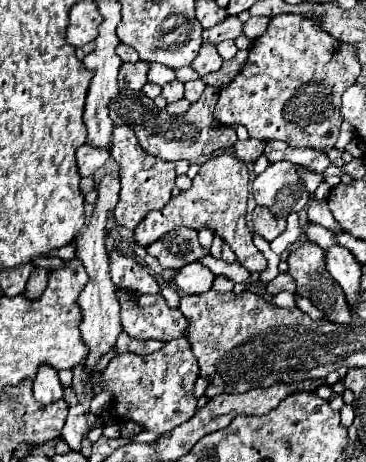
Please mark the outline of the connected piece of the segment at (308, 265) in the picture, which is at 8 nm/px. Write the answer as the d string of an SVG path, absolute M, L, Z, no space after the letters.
M301 240L297 242L297 248L289 252L287 258L289 264L289 276L295 280L297 284L297 296L301 298L309 298L313 302L315 308L319 308L331 322L341 322L347 324L349 322L349 304L347 298L343 296L343 290L339 288L339 284L335 284L335 280L331 280L331 274L325 268L325 258L323 258L323 250L315 244L311 244L311 240Z

